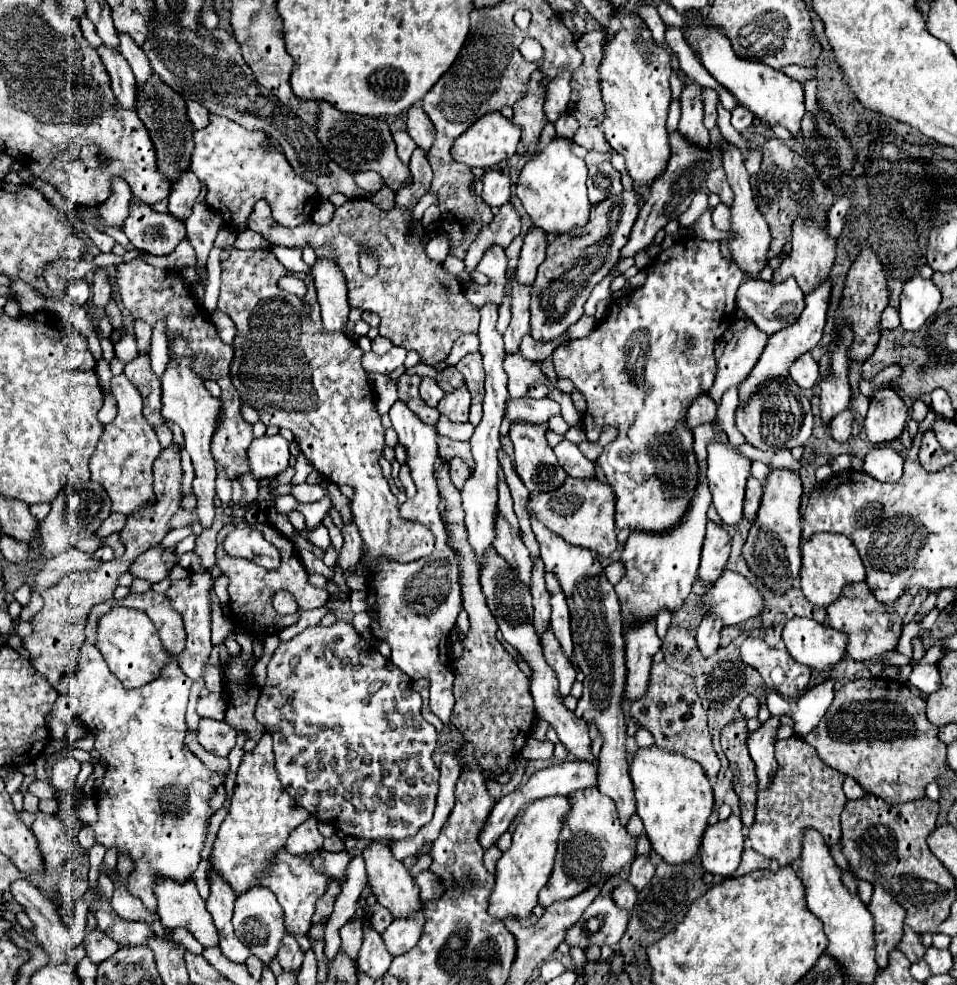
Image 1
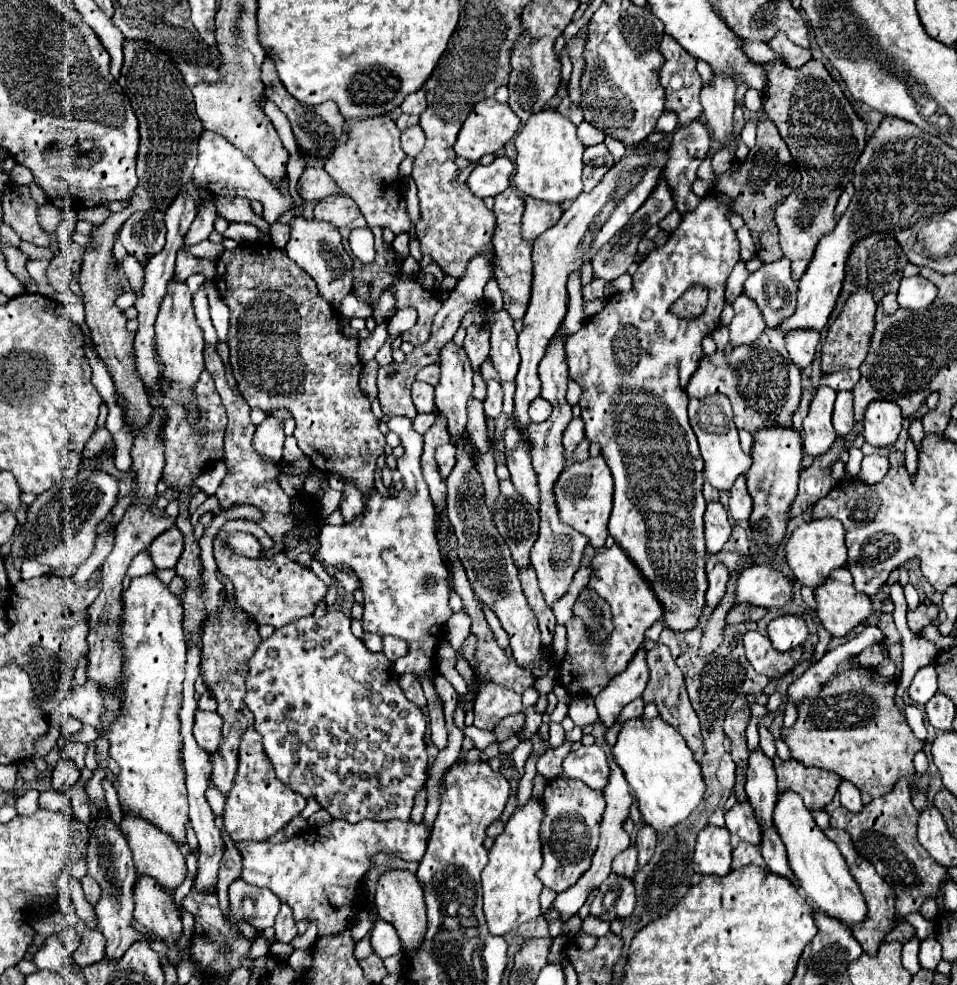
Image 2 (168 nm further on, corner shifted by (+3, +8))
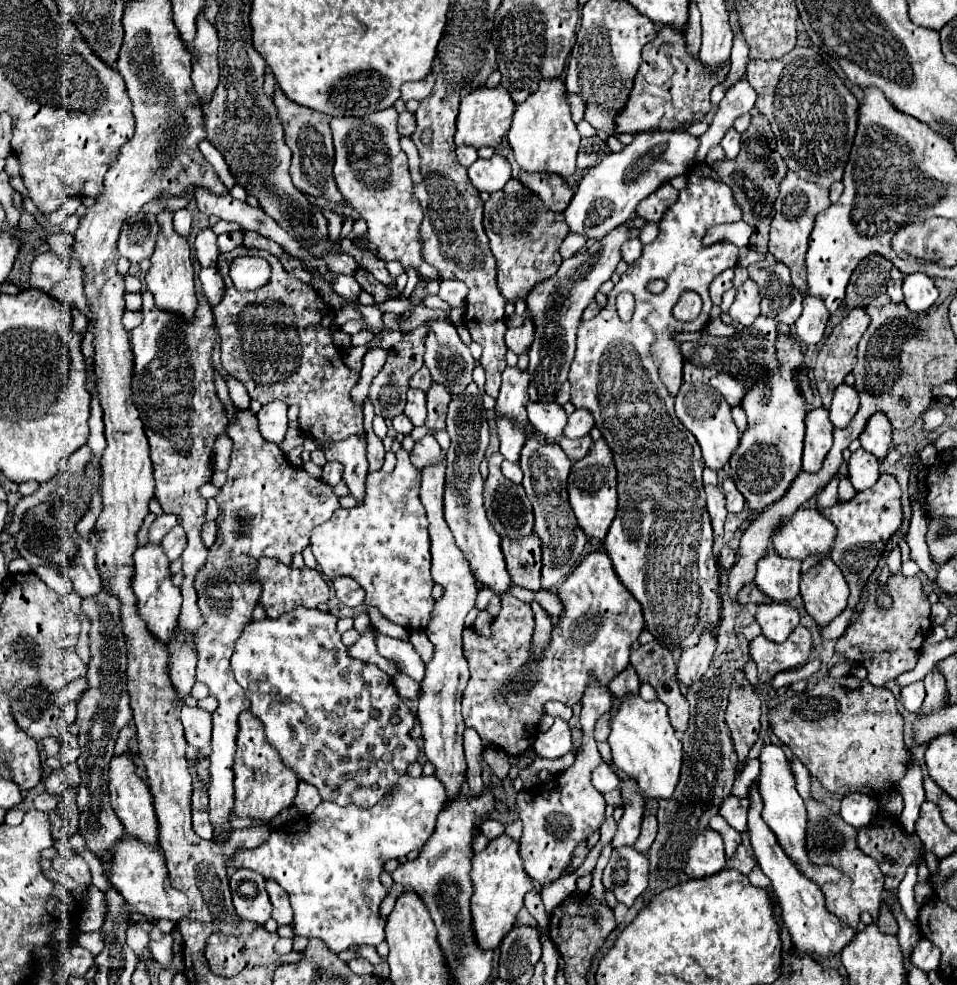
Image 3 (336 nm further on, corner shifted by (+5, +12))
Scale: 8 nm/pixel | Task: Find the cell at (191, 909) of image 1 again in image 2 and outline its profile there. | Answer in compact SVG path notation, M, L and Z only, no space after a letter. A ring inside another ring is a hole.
M126 815L122 819L122 825L120 825L130 849L132 849L132 855L134 855L134 867L136 867L136 873L140 877L148 875L152 879L156 879L156 883L168 893L168 895L174 895L174 891L184 883L186 879L186 861L184 861L184 855L182 851L176 847L176 843L164 833L160 831L158 827L150 825L148 821L144 819L136 819L132 815Z

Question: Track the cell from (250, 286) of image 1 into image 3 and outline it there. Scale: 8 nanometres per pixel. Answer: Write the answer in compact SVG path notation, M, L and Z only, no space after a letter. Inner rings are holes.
M238 247L230 253L224 253L218 257L218 271L224 279L226 293L222 301L212 307L214 311L214 325L216 333L220 335L222 345L222 367L228 375L232 375L236 381L240 381L246 389L250 399L264 403L270 403L274 399L282 399L288 405L300 407L300 429L318 439L322 445L328 441L342 441L350 435L362 435L362 407L354 405L350 399L350 389L358 383L358 373L348 369L342 361L342 353L334 347L332 335L328 327L334 321L334 311L322 301L322 297L308 285L304 285L300 279L296 279L292 273L286 273L280 265L280 261L268 253L258 249L246 249ZM236 255L258 255L264 257L272 267L270 283L256 291L236 291L232 285L232 279L228 275L228 267Z

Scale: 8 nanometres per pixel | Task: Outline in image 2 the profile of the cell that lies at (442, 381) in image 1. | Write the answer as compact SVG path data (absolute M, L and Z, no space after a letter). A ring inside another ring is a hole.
M434 363L434 365L424 367L424 369L416 375L416 379L426 381L426 383L430 383L430 385L436 385L436 383L438 383L438 379L440 379L440 365L438 365L438 363Z

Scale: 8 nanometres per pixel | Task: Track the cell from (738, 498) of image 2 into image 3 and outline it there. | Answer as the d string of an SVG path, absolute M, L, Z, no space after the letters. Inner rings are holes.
M732 479L724 481L722 489L724 489L724 495L726 495L726 509L728 509L728 513L740 513L744 509L744 497L736 489L734 481Z

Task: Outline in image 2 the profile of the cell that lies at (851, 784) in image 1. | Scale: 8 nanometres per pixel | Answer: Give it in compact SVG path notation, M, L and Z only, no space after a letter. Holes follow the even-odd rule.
M842 781L840 787L838 787L838 795L840 795L840 803L842 807L846 807L848 811L860 811L860 807L864 805L862 799L860 799L860 789L854 785L854 783L848 783L848 781Z

